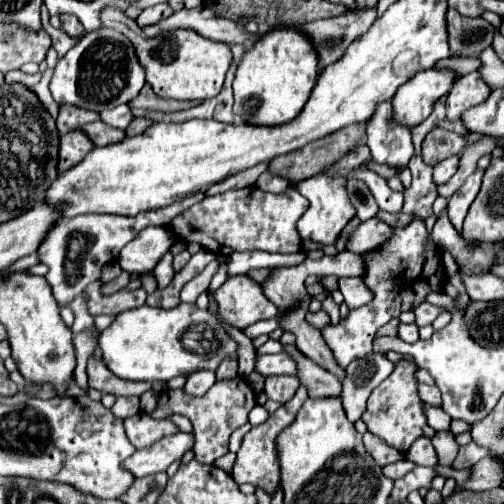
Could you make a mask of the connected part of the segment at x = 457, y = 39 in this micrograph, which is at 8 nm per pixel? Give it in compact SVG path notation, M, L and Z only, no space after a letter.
M449 17L449 49L453 57L479 57L493 43L495 27L481 17Z

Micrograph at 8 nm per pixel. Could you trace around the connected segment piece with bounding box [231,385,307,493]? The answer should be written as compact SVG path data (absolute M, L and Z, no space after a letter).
M301 385L301 387L297 389L295 397L293 397L289 403L281 405L275 413L269 415L269 419L267 419L265 423L255 425L255 427L243 437L241 449L237 451L235 467L233 467L233 471L231 471L231 477L233 477L237 483L251 483L251 485L255 485L255 487L265 489L267 493L273 493L273 491L277 489L277 485L279 485L279 461L277 461L275 437L277 437L277 433L279 433L283 427L287 427L287 425L293 423L297 411L299 411L299 407L303 405L305 399L307 399L307 389Z

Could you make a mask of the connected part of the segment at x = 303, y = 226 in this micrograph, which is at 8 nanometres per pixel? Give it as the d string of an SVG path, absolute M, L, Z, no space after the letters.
M319 173L319 175L313 175L305 181L299 181L295 183L295 189L305 197L309 199L309 209L305 211L305 215L299 219L299 235L303 239L313 239L313 241L319 241L319 243L335 243L337 235L341 233L341 229L345 227L345 223L355 215L355 209L347 197L347 185L349 177L347 175L339 175L339 177L331 177L331 175L325 175L325 173Z

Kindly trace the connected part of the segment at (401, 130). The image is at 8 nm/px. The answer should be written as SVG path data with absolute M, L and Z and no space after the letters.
M383 101L377 113L369 119L367 145L371 149L371 159L375 163L389 165L393 169L407 167L413 157L413 143L409 129L393 123L391 101Z

